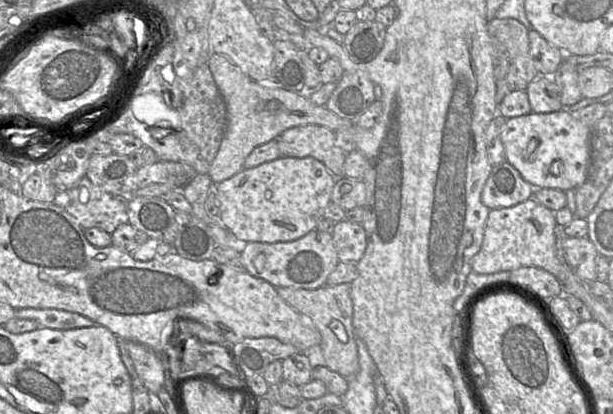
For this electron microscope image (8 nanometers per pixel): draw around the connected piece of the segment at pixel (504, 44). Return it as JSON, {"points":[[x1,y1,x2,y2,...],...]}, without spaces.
{"points":[[492,18,487,25,488,34,493,47,494,77,496,82,496,102,512,91,525,90,539,74,529,48,529,30,513,18]]}

